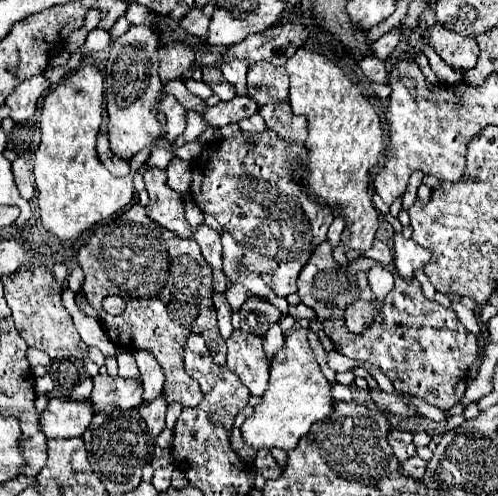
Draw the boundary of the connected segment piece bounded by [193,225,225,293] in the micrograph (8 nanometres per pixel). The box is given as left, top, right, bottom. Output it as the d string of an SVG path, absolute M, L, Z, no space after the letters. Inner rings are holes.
M201 225L197 229L197 233L193 235L193 239L199 243L201 255L213 269L213 291L223 293L225 291L225 273L223 273L223 261L221 261L221 255L223 255L221 235L217 231L213 231L211 227Z

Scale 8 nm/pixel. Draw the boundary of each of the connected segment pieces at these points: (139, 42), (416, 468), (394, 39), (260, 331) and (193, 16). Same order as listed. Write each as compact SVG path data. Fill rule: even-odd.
M131 25L127 33L123 33L117 41L111 43L107 69L105 69L105 109L109 113L109 125L107 125L107 137L111 151L129 161L133 155L137 155L141 149L151 147L155 141L175 141L177 135L185 129L185 109L171 99L171 95L165 95L159 101L159 93L163 83L157 77L157 59L159 51L159 35L149 27L135 27ZM159 107L159 111L167 117L167 133L161 133L159 119L155 117L153 109Z
M413 455L413 459L401 461L401 471L405 473L405 477L411 477L413 475L415 479L419 479L423 475L423 471L425 471L425 461L419 459L417 455Z
M389 31L385 33L381 39L377 39L373 45L371 45L371 51L377 59L387 59L389 53L395 49L395 45L399 43L401 39L401 33L399 31Z
M249 299L241 307L241 331L251 335L265 335L267 329L281 319L281 311L261 299Z
M193 9L189 11L189 15L185 15L185 19L181 21L181 27L195 37L205 37L209 27L209 17L205 17L199 9Z

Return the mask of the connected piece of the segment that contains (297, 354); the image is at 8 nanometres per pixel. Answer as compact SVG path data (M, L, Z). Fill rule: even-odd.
M295 329L285 337L285 345L271 361L269 387L263 393L261 403L253 409L253 415L241 425L243 441L253 449L295 449L297 441L309 433L311 425L333 411L331 383L319 371L307 333L307 329Z

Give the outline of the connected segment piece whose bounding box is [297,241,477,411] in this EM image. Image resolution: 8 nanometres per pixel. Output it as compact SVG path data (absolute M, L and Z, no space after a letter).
M323 241L299 273L297 295L301 297L301 303L317 313L335 351L349 359L381 367L397 391L421 397L439 409L451 409L467 389L467 371L477 357L477 337L465 329L453 309L445 309L437 301L427 299L419 281L401 279L393 265L389 265L389 269L395 277L395 291L383 299L379 321L373 321L369 333L353 335L345 327L345 309L357 299L373 301L373 291L367 283L367 271L373 265L377 265L373 259L361 257L347 267L341 267L333 261L329 241Z

